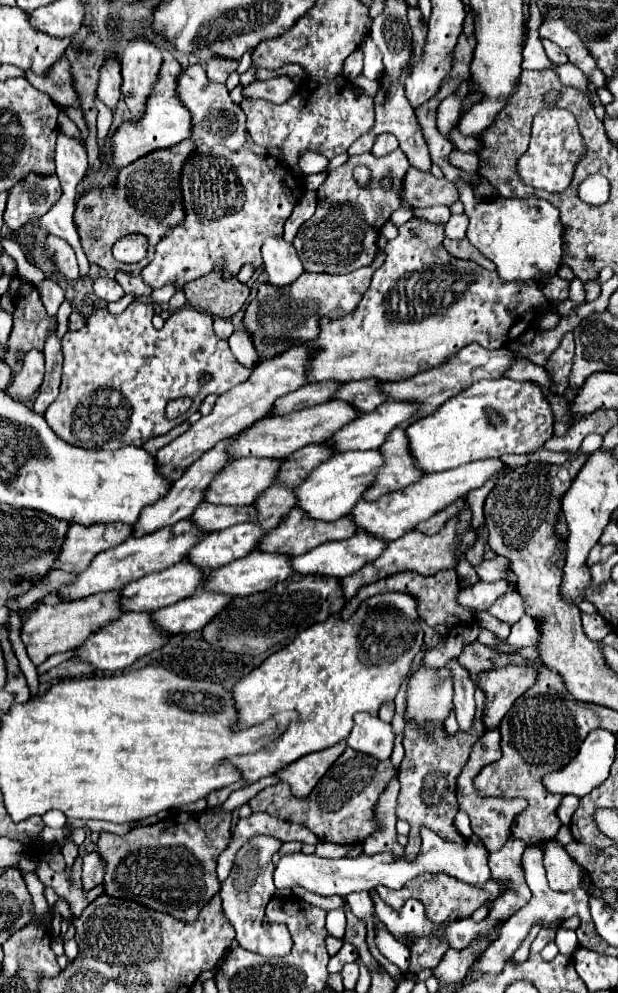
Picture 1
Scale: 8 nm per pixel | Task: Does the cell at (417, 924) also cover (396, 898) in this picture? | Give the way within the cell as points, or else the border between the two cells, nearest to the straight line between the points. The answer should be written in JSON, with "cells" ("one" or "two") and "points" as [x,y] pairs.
{"cells":"two","points":[[376,889],[380,898],[386,904],[397,909],[401,908],[410,898],[421,901],[426,908],[427,917],[432,922],[439,923]]}

